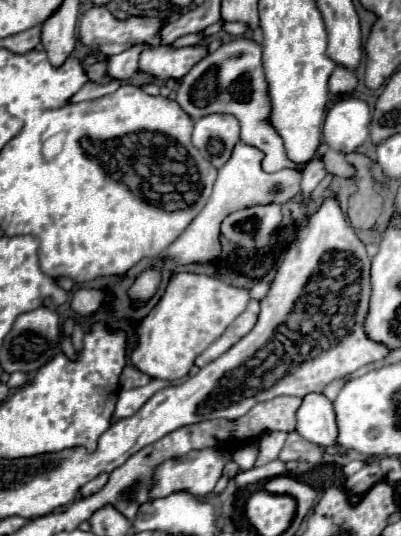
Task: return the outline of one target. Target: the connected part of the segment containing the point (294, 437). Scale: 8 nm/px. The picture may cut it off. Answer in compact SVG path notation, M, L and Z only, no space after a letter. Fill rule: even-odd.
M293 431L288 434L284 448L280 452L280 460L290 462L290 460L306 460L306 462L318 462L322 458L322 448L316 444L306 442L300 438L298 432Z

